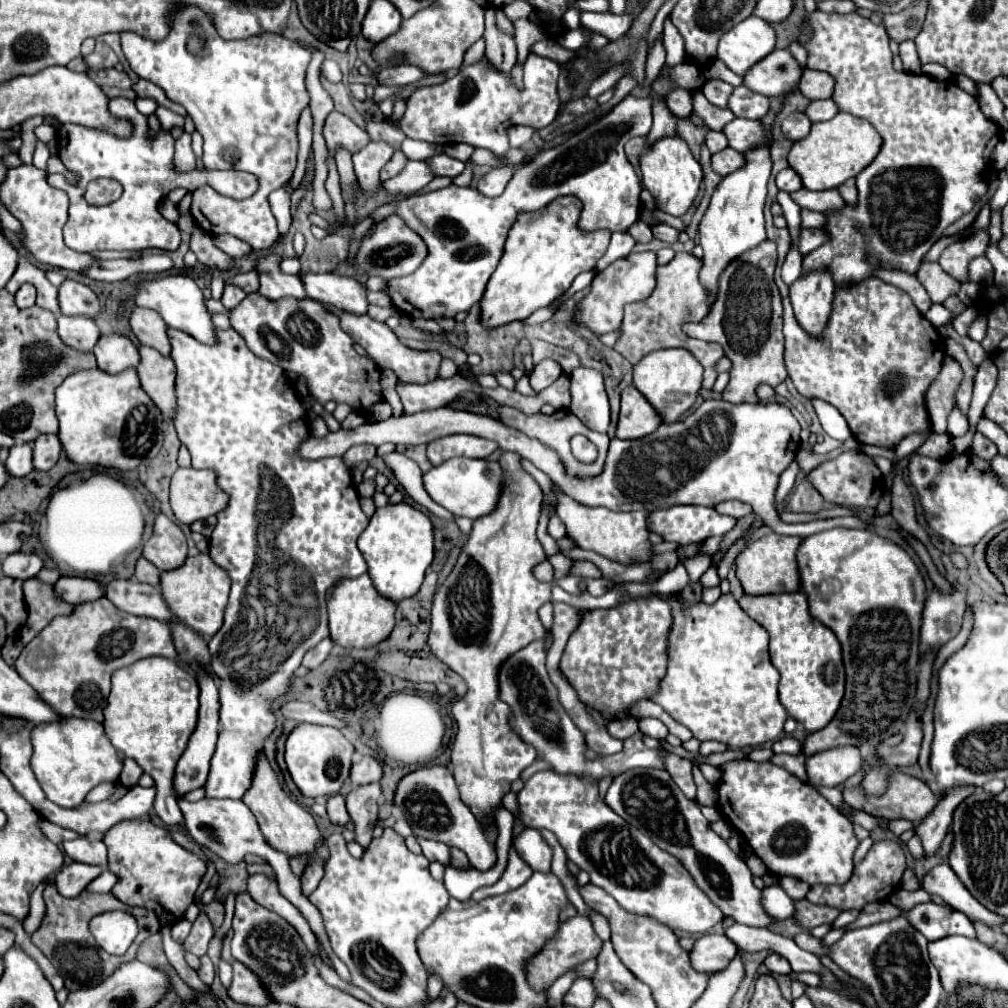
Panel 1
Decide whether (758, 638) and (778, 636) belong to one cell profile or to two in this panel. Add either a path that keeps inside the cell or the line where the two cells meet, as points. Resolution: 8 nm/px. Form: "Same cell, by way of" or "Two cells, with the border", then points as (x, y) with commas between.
Two cells, with the border (738, 601), (739, 606), (769, 633), (768, 649), (770, 659), (780, 674), (778, 683), (779, 700), (787, 709), (789, 715)

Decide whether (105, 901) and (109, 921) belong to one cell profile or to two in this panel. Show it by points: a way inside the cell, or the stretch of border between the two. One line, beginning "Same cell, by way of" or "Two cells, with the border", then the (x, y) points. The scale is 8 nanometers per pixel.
Two cells, with the border (90, 921), (91, 918), (94, 918), (97, 914), (100, 914), (102, 911), (127, 911)

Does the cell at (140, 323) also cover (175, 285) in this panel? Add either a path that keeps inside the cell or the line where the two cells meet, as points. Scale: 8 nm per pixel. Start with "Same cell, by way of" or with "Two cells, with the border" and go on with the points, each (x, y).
Two cells, with the border (136, 307), (145, 307), (150, 308), (151, 310), (156, 310), (161, 315), (161, 318), (163, 318), (166, 325)

